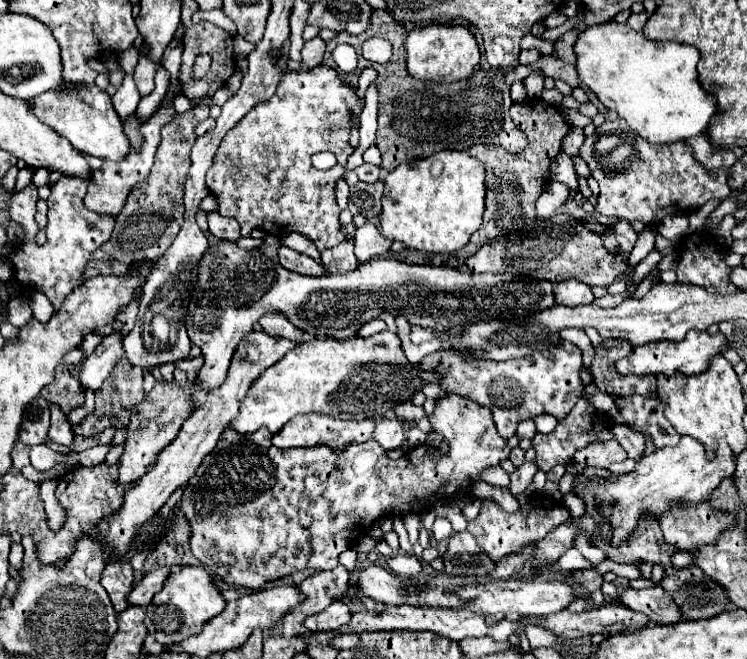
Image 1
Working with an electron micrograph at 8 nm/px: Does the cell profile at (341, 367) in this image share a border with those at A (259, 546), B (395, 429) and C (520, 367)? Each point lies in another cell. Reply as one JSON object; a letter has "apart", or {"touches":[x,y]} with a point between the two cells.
{"A":{"touches":[250,432]},"B":{"touches":[385,416]},"C":{"touches":[429,372]}}

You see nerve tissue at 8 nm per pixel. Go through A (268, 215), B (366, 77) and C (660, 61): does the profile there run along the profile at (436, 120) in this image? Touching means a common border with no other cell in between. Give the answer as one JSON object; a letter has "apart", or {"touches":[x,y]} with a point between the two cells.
{"A":{"touches":[338,74]},"B":{"touches":[376,71]},"C":{"touches":[577,73]}}

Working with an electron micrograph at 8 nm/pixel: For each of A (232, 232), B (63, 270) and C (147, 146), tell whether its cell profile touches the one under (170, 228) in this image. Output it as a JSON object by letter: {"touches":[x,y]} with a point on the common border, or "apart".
{"A":"apart","B":{"touches":[98,248]},"C":{"touches":[152,164]}}

